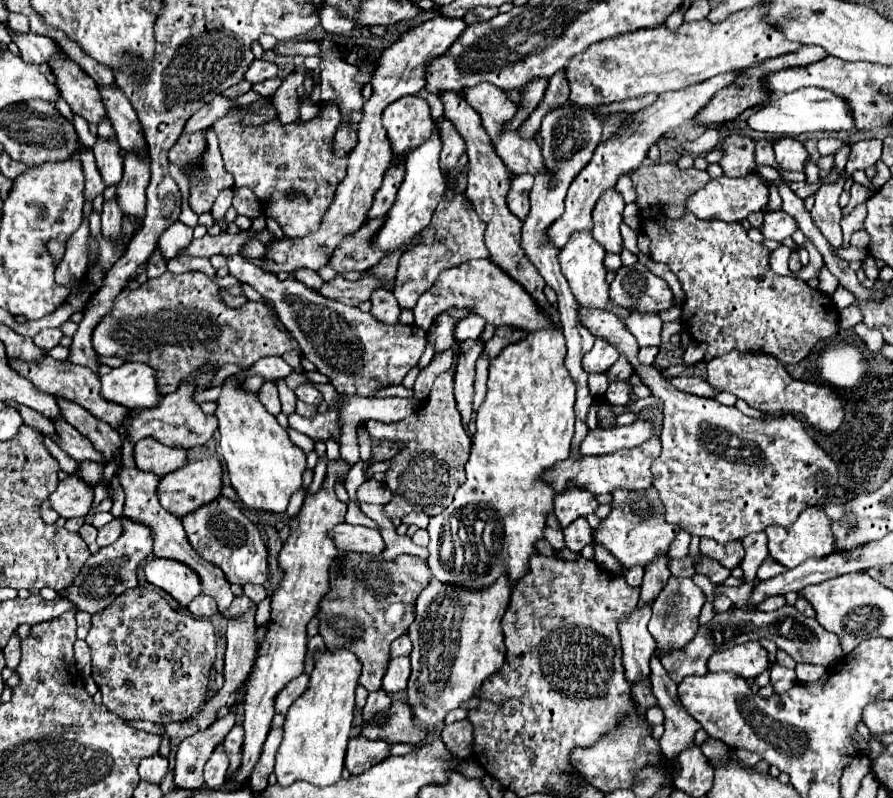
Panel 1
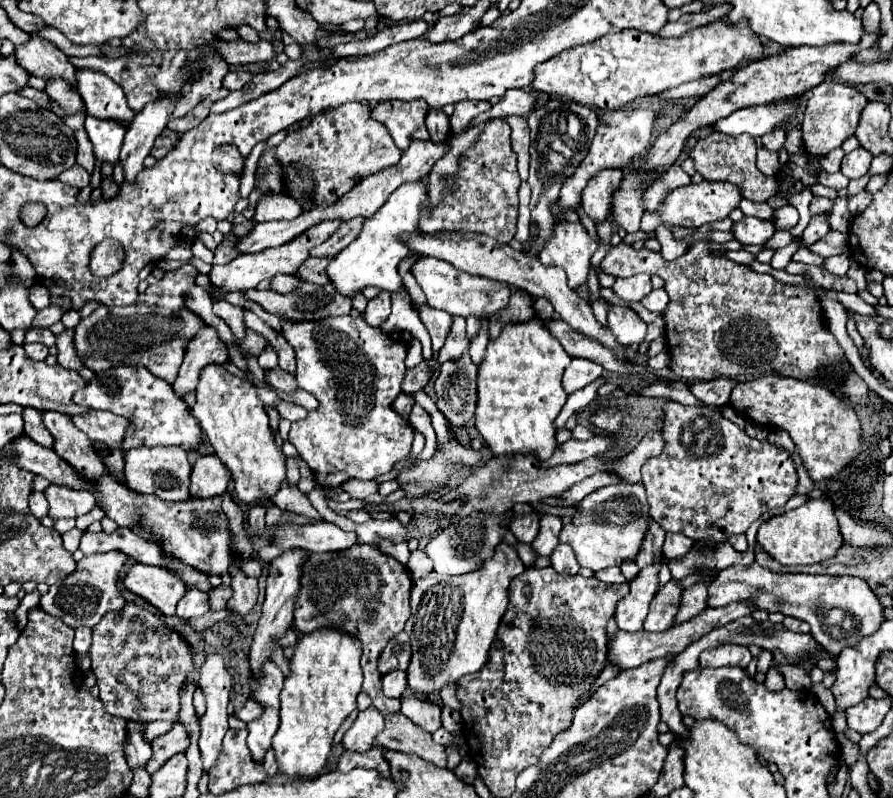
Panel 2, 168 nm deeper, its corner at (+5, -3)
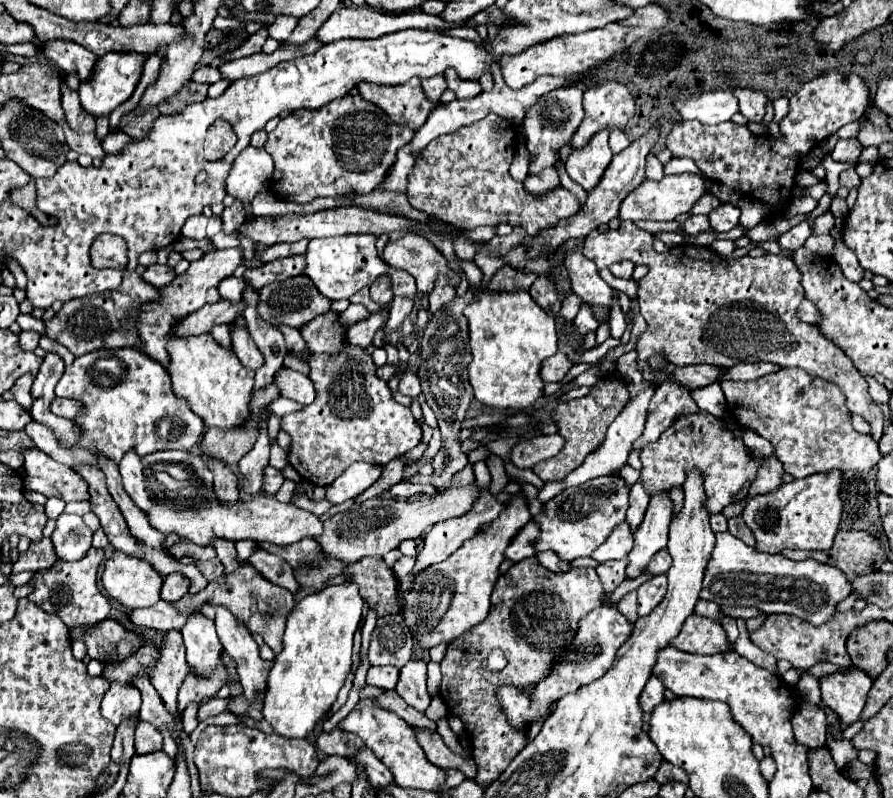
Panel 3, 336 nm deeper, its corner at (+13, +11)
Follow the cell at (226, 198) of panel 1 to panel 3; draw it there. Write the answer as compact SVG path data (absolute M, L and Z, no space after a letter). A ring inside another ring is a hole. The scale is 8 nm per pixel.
M197 215L197 217L189 217L183 225L183 237L189 239L203 239L205 237L205 227L207 227L207 217L205 215Z

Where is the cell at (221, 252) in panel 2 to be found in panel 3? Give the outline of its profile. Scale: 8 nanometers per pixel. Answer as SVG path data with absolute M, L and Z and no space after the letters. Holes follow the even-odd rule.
M235 199L235 203L231 207L225 207L221 219L223 219L223 233L225 235L235 235L235 231L239 229L239 225L243 225L247 217L247 211L243 209L243 203L239 199Z

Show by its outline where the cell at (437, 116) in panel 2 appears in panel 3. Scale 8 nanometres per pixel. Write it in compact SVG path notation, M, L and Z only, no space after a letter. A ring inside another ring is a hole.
M431 77L431 79L423 81L423 91L425 91L427 97L431 97L433 103L439 103L439 97L445 89L447 89L445 77Z

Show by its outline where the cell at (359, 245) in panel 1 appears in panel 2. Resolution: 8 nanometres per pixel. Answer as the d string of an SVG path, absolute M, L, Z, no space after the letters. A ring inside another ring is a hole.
M309 257L297 271L297 275L303 279L303 281L309 281L309 283L317 283L317 285L327 285L329 279L327 279L327 263L331 261L333 257Z

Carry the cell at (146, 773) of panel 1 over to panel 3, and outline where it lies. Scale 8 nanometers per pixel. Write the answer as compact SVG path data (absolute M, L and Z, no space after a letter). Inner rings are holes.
M113 681L103 697L101 713L111 723L119 725L125 717L135 717L139 713L139 705L141 705L141 693L137 687L119 685L117 681Z

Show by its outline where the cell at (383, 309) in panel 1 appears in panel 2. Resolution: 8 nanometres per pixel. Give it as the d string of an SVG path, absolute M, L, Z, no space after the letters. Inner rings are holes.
M381 291L375 299L371 299L367 303L367 309L363 313L363 319L371 327L381 327L385 323L385 319L387 319L389 311L391 311L391 297L389 297L387 291Z

